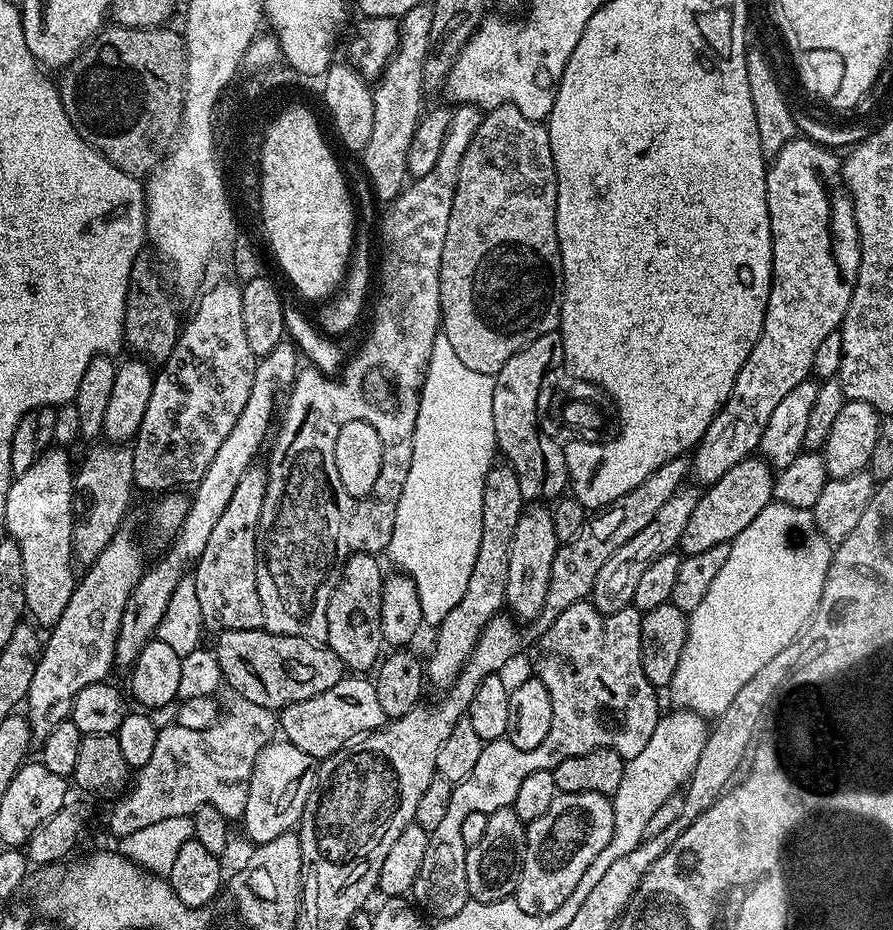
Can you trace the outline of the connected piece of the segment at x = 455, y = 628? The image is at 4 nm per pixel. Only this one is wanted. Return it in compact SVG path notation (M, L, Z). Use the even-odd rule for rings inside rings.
M506 462L493 463L486 474L482 490L482 542L478 542L478 558L474 558L474 570L470 573L470 583L462 598L446 618L435 629L436 653L426 660L426 680L439 690L451 688L458 678L462 666L470 658L486 622L501 615L505 607L506 574L510 574L510 546L514 542L514 530L518 518L523 514L526 501L518 486L518 474Z

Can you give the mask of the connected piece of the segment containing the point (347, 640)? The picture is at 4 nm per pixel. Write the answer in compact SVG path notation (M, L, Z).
M355 552L344 563L334 594L330 594L330 606L326 606L326 643L352 674L371 673L382 656L380 644L385 643L380 615L386 572L376 560L379 559L371 552Z

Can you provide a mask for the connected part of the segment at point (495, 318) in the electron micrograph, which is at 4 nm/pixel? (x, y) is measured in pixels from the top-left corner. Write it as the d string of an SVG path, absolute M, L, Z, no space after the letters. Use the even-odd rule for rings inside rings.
M500 104L483 113L478 134L466 146L466 154L462 154L462 170L458 170L458 186L454 190L454 206L450 206L450 222L446 225L446 246L442 246L442 266L440 267L440 318L442 335L450 338L450 346L458 353L458 359L470 370L478 370L478 374L495 377L534 338L542 338L542 334L557 331L560 326L560 307L564 293L564 271L560 257L558 242L558 226L556 225L556 203L558 202L558 182L554 170L554 154L550 150L550 134L547 127L539 120L526 118L522 110L513 104Z

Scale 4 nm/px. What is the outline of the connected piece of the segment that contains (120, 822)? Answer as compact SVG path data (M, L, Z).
M237 699L236 716L221 715L215 724L206 730L186 730L181 724L173 723L157 731L154 742L154 754L146 766L135 769L134 779L130 787L115 801L112 813L108 816L108 828L116 838L126 834L134 834L153 822L163 822L166 818L196 815L196 811L209 804L214 806L223 816L240 818L244 815L246 798L250 794L250 778L254 770L254 762L258 754L271 744L278 732L278 716L266 706L258 706L254 702Z

